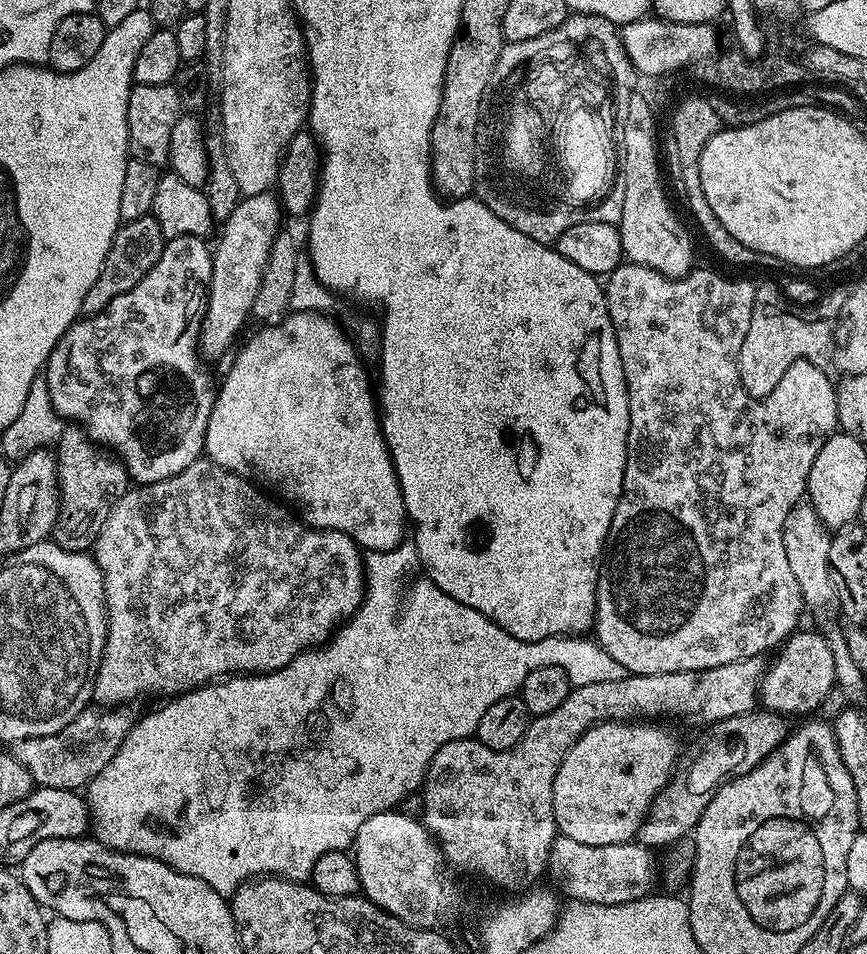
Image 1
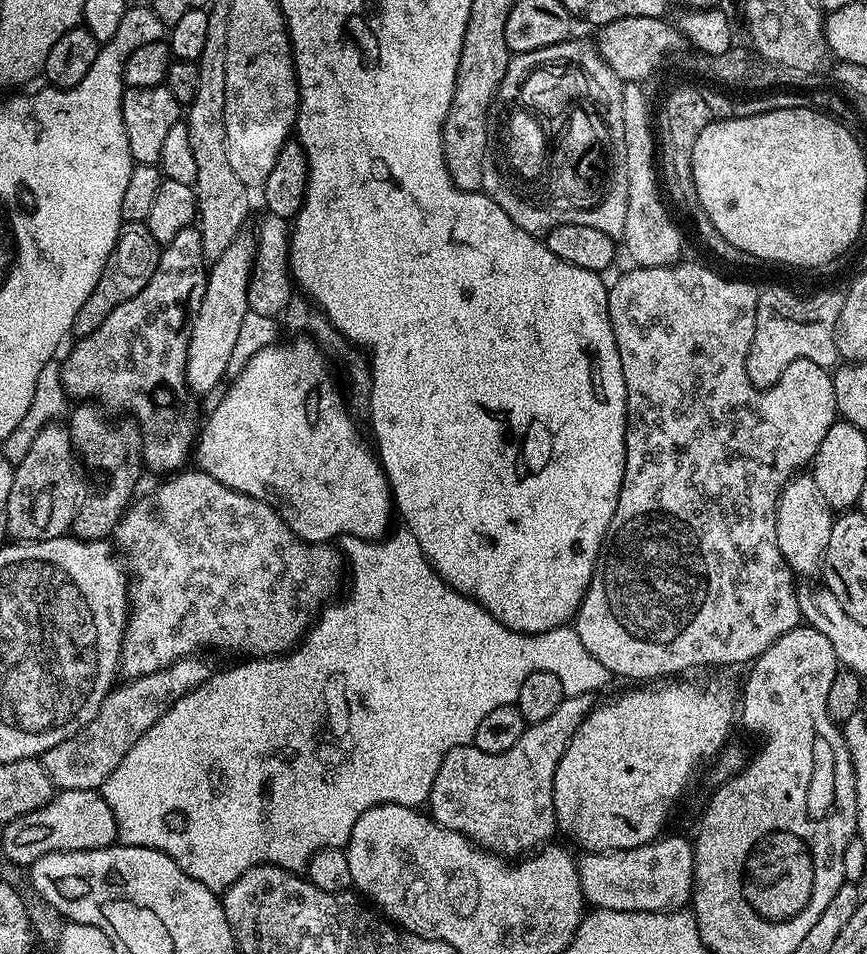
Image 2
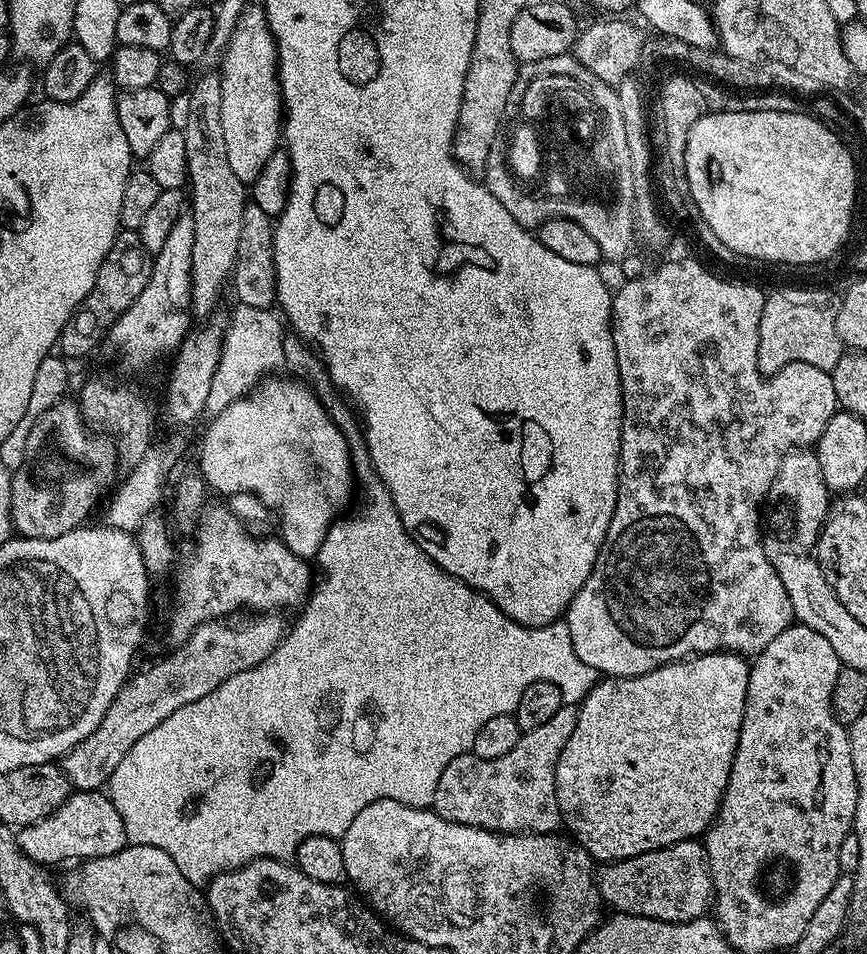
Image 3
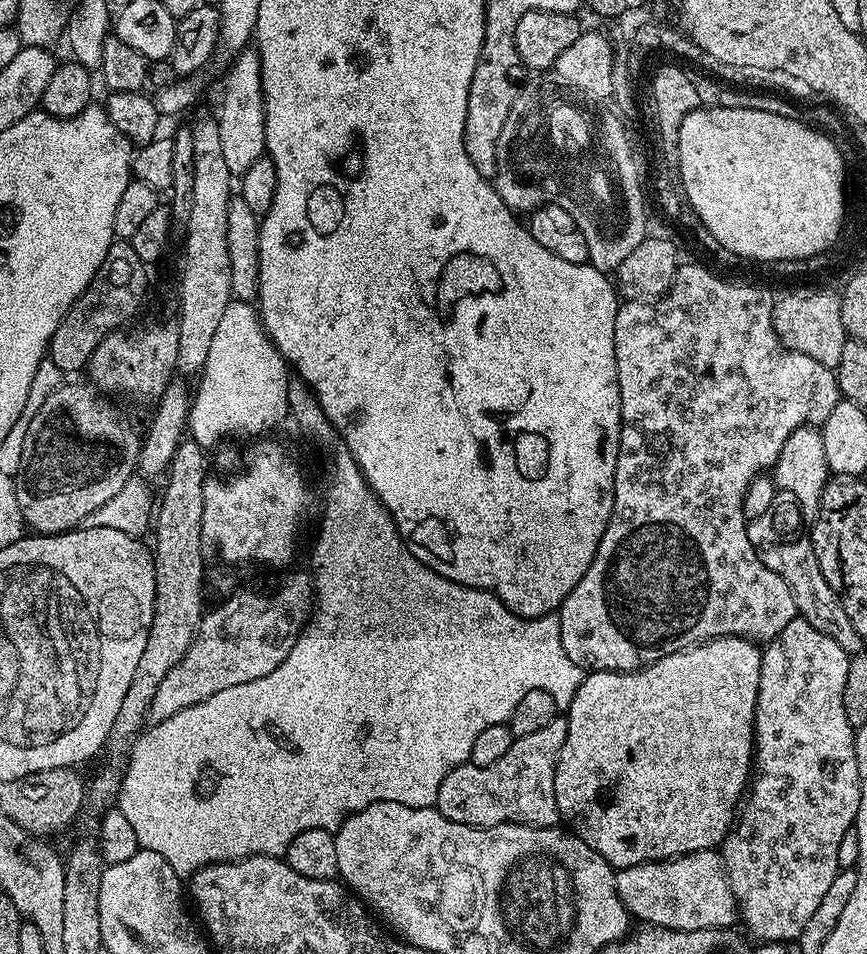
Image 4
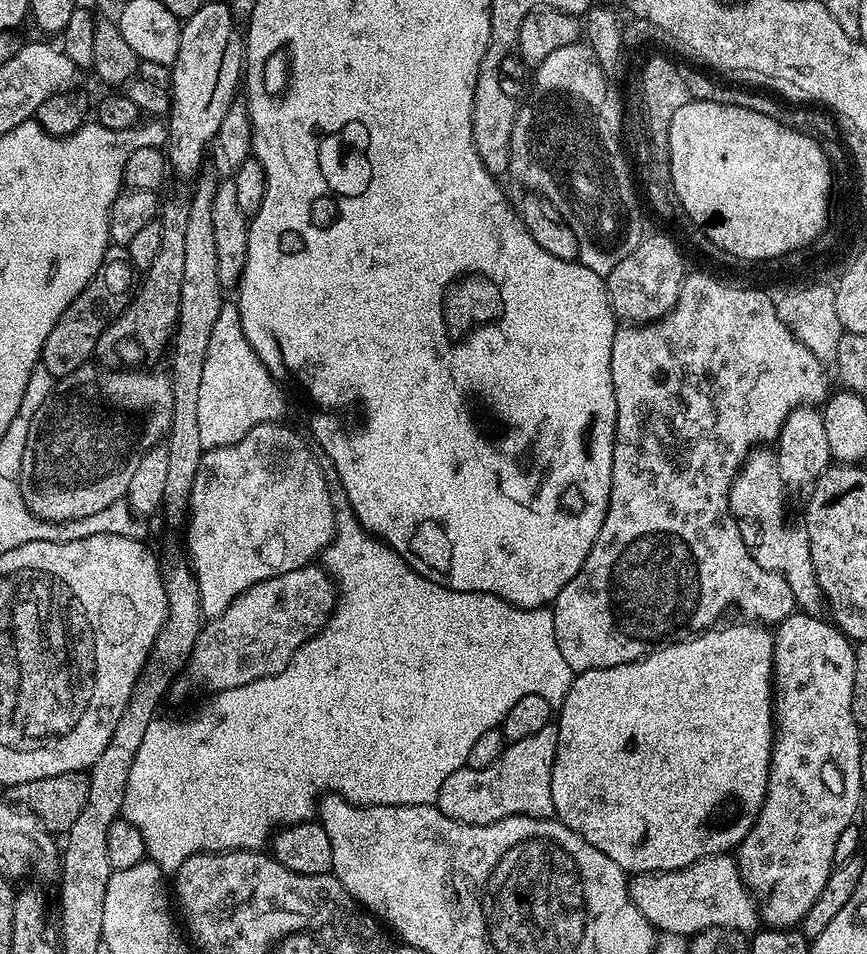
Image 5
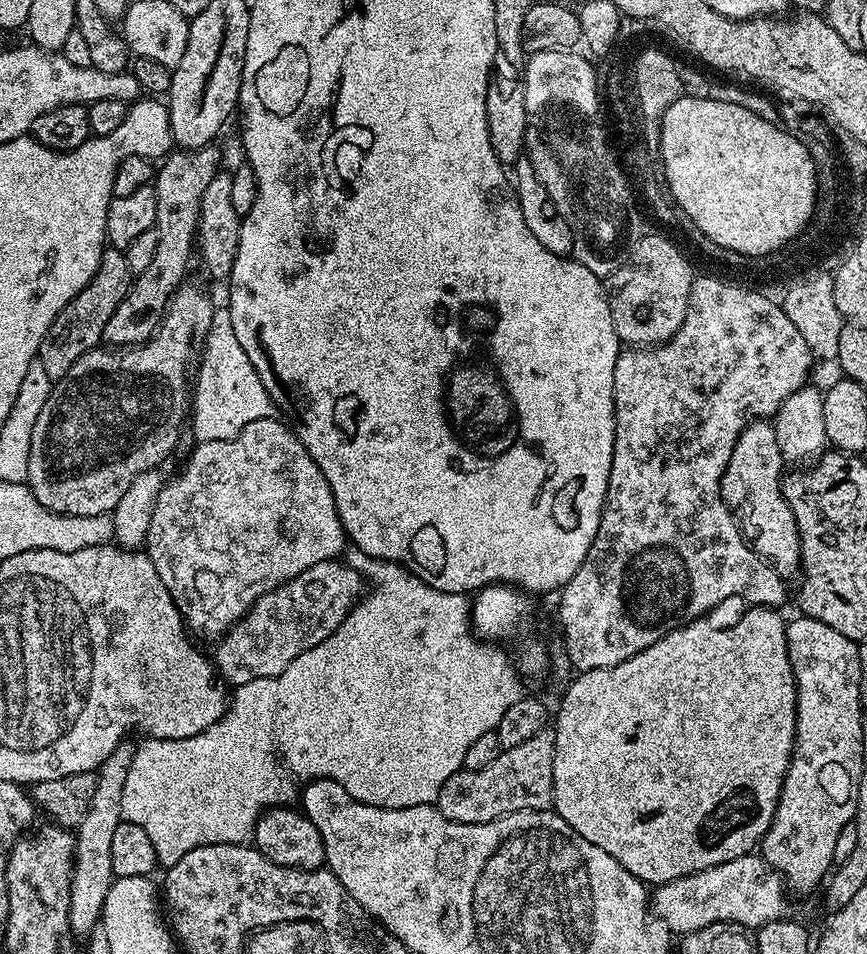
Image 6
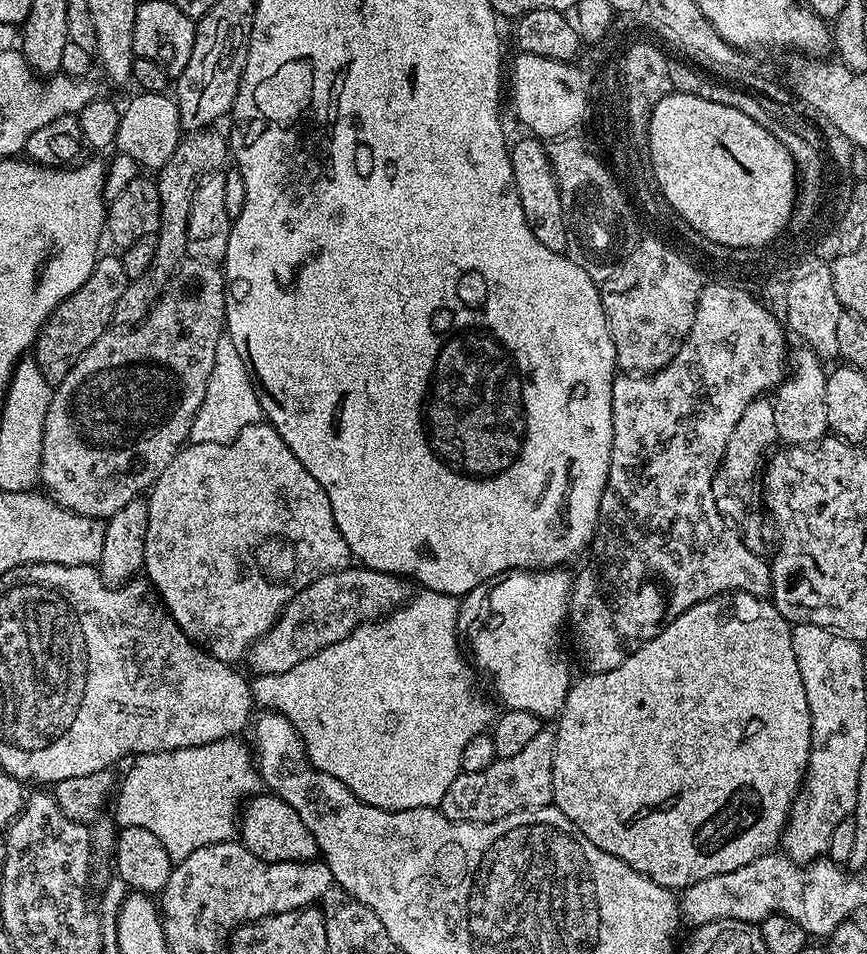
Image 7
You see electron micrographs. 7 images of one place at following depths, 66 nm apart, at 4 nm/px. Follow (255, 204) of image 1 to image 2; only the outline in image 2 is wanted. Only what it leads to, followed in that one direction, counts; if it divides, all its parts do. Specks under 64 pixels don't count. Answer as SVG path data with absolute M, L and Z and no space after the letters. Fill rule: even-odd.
M241 234L230 242L230 247L208 268L206 290L202 306L192 323L190 342L186 350L186 378L193 393L212 392L221 387L220 379L229 375L230 354L234 354L234 341L242 318L248 311L248 277L252 275L252 257L256 254L253 237ZM220 384L220 385L219 385Z

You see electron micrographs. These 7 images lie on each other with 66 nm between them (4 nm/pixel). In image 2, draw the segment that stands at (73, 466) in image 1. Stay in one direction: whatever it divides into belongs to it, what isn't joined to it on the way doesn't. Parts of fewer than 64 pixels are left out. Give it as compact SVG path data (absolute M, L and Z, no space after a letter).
M80 402L75 407L66 416L66 427L75 455L81 461L84 459L90 467L108 472L108 481L77 508L70 532L78 540L108 540L115 533L116 523L124 517L137 495L136 484L142 475L140 441L135 431L123 432L118 425L104 420L105 413L95 403Z

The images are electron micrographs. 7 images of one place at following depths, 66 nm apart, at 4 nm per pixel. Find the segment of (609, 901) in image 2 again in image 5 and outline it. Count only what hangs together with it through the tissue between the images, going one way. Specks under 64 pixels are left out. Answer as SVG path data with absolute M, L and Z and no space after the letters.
M732 854L707 856L690 866L669 872L642 872L633 875L628 881L628 889L634 906L642 910L652 927L670 936L691 938L708 928L732 928L735 932L752 934L762 924L758 901L744 885L744 879L740 876L740 866Z

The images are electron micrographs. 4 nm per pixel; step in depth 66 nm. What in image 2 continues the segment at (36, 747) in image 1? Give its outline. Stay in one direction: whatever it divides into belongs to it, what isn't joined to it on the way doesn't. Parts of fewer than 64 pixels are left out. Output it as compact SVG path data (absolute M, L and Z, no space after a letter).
M196 654L184 656L154 674L128 680L121 688L120 685L113 687L98 714L94 714L78 734L44 752L42 763L53 785L60 790L103 789L106 778L110 778L110 774L118 770L122 758L130 754L130 746L134 746L134 742L138 742L138 738L142 738L142 734L146 734L146 730L166 714L174 701L207 682L210 667L200 658Z

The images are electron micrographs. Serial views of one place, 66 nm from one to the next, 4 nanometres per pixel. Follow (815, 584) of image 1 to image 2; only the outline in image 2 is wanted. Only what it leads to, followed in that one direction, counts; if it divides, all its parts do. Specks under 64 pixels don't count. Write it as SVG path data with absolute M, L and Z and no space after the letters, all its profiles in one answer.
M797 474L782 490L776 507L776 537L782 558L802 578L812 578L821 571L824 551L830 546L830 530L834 519L834 509L822 498L818 482L810 474Z

